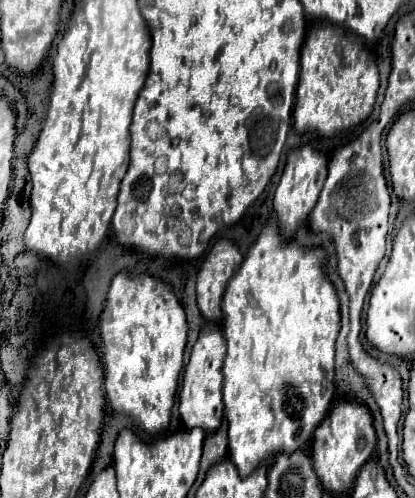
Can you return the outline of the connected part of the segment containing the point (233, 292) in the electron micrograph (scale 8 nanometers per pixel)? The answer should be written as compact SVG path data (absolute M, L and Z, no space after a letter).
M264 226L258 240L248 250L240 270L236 270L236 278L232 278L232 282L228 282L228 290L224 294L224 322L222 322L224 338L228 344L228 354L226 354L224 368L222 368L222 372L224 372L224 417L228 423L230 460L238 468L238 474L242 478L248 478L256 470L256 466L274 458L276 454L292 454L296 450L302 450L312 440L316 426L326 418L328 410L332 408L334 392L336 392L336 386L334 386L334 342L336 342L336 336L340 332L340 304L338 304L338 296L336 296L334 286L330 284L330 280L322 272L322 256L324 256L322 250L304 252L294 242L284 240L278 228Z

